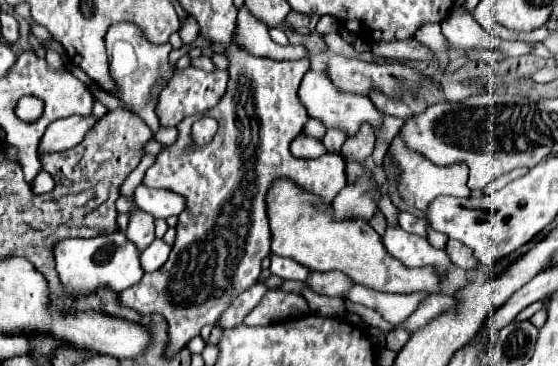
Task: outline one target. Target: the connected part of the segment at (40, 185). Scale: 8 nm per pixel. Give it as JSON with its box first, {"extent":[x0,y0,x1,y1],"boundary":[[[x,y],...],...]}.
{"extent":[31,172,55,194],"boundary":[[[39,172],[37,174],[37,178],[35,178],[35,182],[33,182],[33,186],[31,186],[31,190],[33,190],[33,194],[43,194],[43,192],[51,192],[53,190],[53,186],[55,186],[55,182],[53,182],[53,176],[49,174],[49,172]]]}

